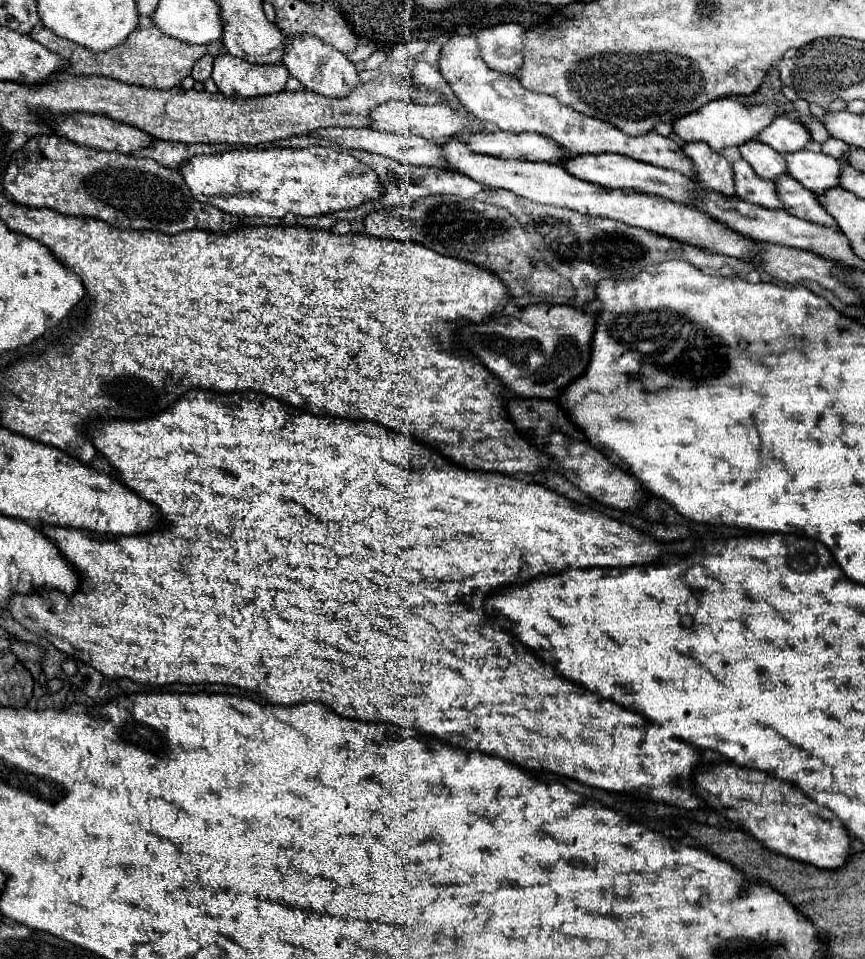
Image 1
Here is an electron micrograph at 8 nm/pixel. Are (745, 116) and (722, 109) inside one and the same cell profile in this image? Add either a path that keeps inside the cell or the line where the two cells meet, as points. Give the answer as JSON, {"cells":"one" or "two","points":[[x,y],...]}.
{"cells":"one","points":[[734,113]]}

